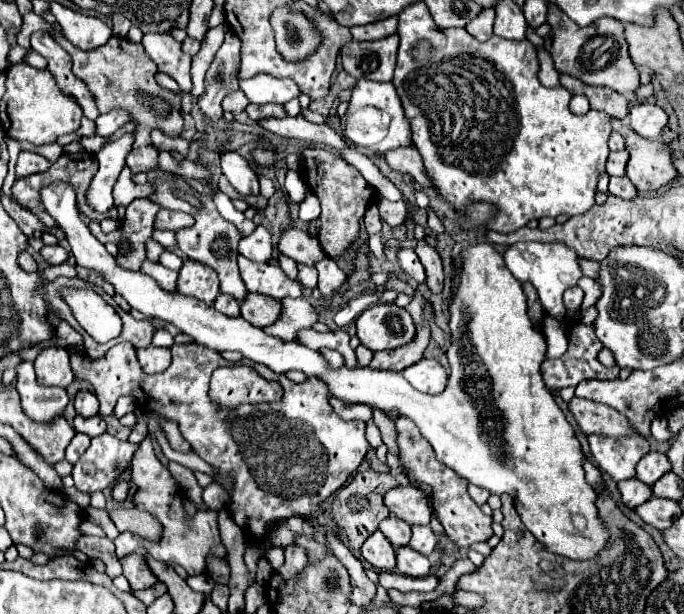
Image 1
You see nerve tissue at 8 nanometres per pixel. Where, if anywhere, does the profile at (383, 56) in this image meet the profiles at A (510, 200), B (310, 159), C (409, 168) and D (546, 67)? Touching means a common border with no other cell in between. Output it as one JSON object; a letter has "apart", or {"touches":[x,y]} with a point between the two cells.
{"A":{"touches":[396,57]},"B":"apart","C":"apart","D":"apart"}

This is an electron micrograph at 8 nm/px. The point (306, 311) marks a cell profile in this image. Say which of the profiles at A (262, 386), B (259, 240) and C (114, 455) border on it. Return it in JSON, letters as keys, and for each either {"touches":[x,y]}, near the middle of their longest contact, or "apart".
{"A":"apart","B":"apart","C":"apart"}

